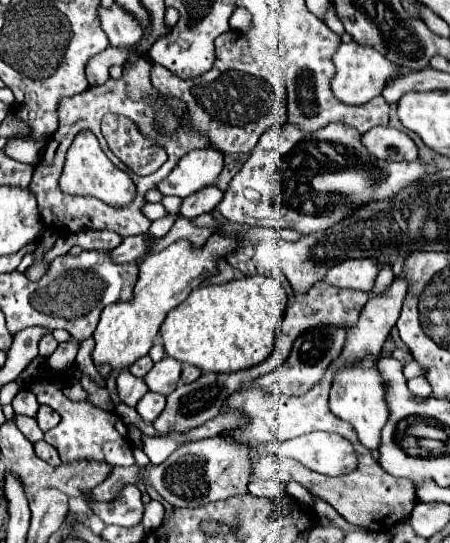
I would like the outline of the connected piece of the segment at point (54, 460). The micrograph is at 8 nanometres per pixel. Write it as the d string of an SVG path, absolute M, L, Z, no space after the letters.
M39 441L39 443L35 445L35 453L37 453L37 457L39 457L39 459L47 461L47 463L49 463L49 465L53 465L53 467L61 465L59 453L57 453L49 443L45 443L45 441Z

